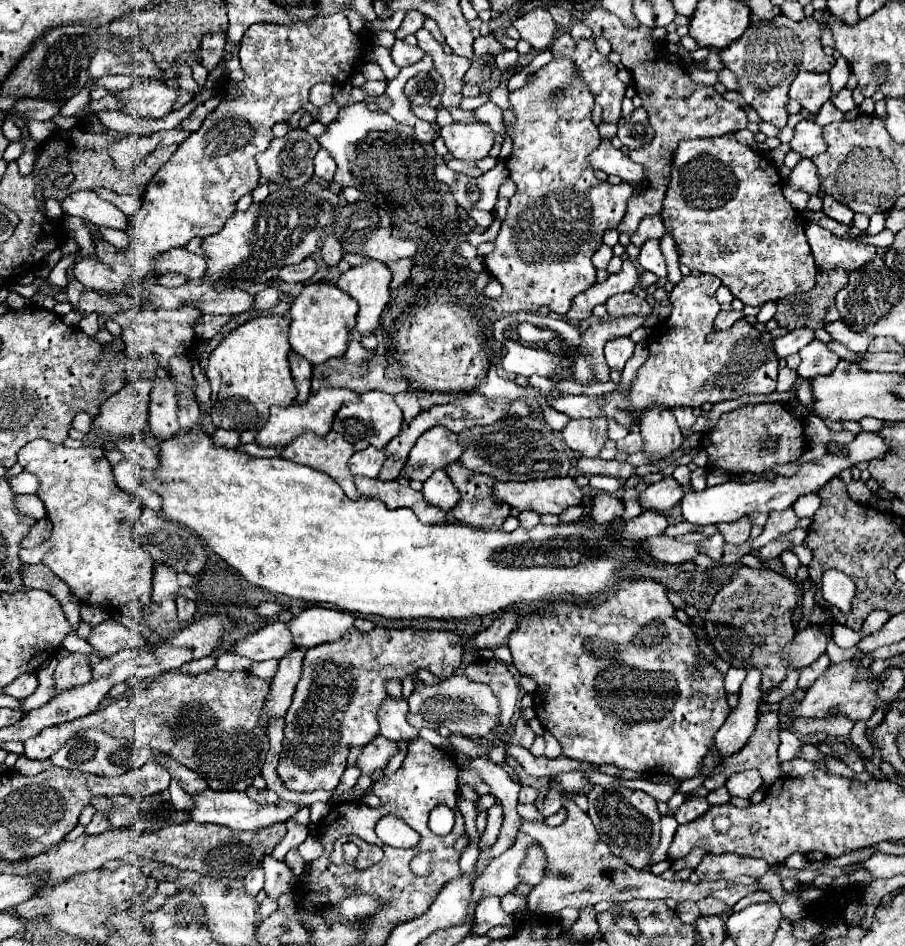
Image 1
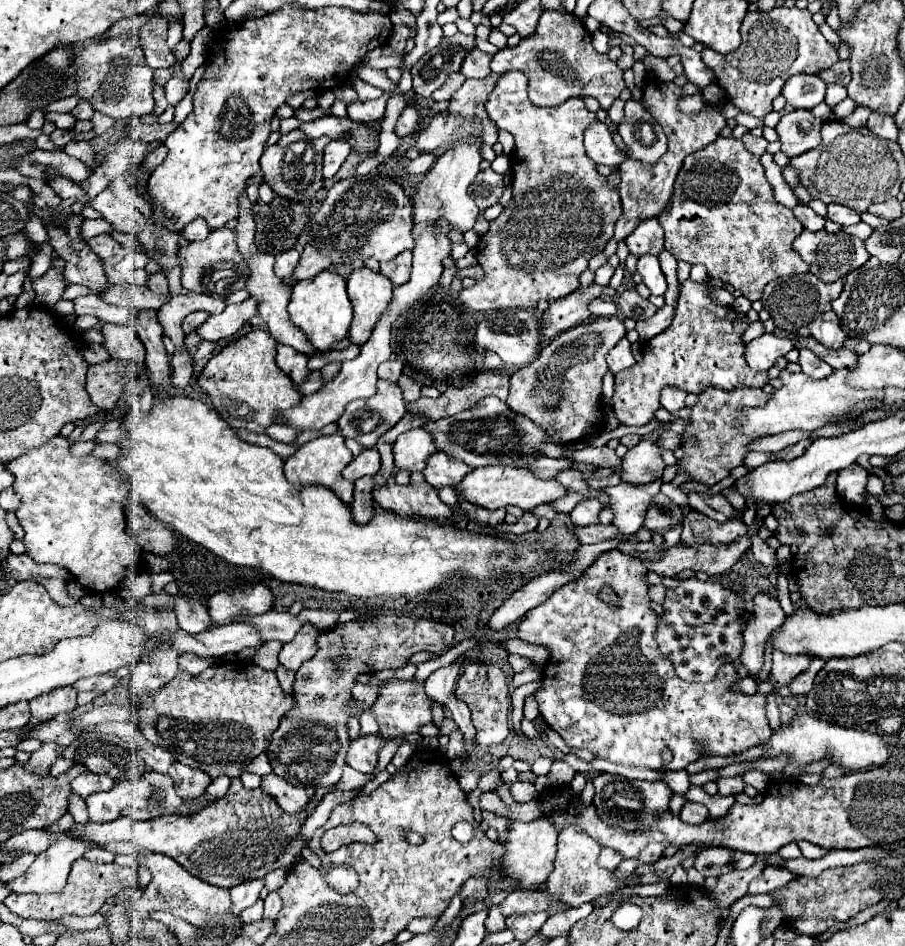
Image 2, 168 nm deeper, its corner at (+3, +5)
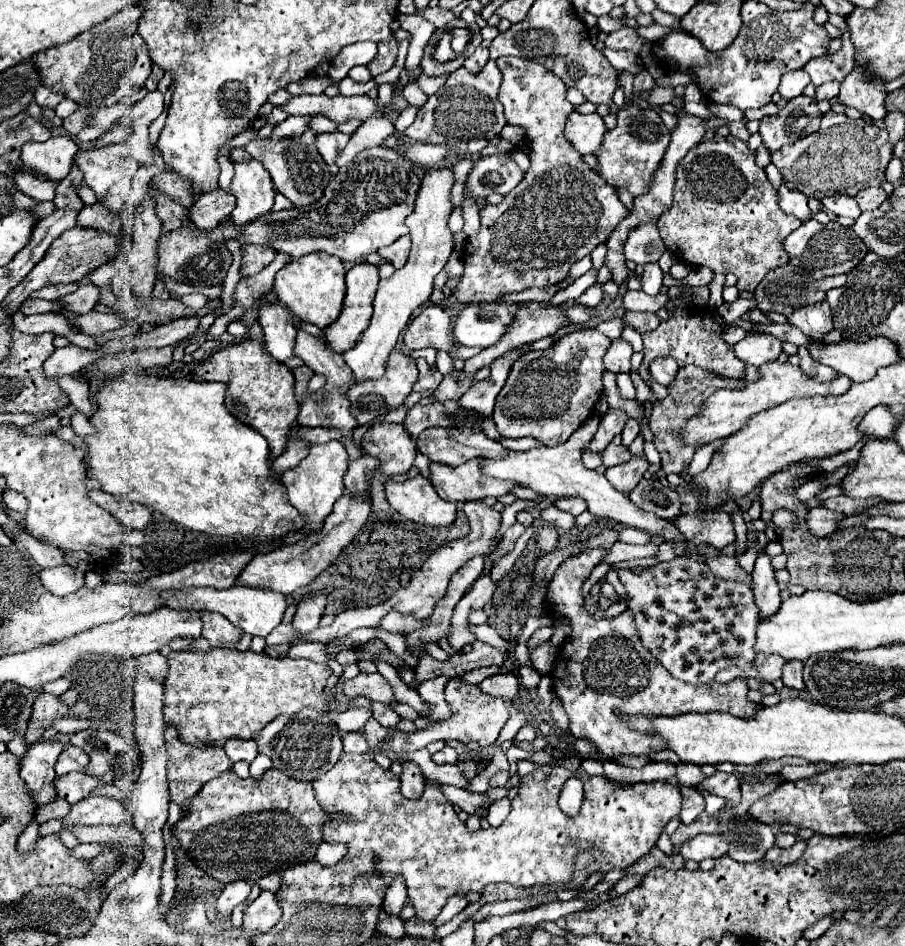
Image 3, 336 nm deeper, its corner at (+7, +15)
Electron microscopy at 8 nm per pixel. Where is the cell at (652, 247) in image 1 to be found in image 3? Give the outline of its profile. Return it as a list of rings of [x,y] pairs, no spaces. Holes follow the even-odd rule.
[[[650,262],[650,264],[644,264],[644,274],[642,274],[642,290],[650,296],[656,296],[662,288],[662,270],[658,266],[658,262]]]

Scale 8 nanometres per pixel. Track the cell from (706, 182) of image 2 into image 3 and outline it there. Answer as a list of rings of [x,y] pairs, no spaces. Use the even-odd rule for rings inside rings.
[[[714,134],[710,140],[700,142],[692,148],[678,164],[676,172],[676,188],[674,188],[674,204],[658,218],[658,230],[666,244],[666,248],[678,258],[694,266],[708,266],[720,274],[736,274],[738,276],[738,290],[754,292],[760,280],[776,266],[782,266],[790,260],[784,252],[786,236],[796,230],[802,222],[796,216],[786,214],[778,206],[778,192],[768,182],[764,170],[756,164],[756,152],[748,148],[748,142],[742,142],[728,136]]]

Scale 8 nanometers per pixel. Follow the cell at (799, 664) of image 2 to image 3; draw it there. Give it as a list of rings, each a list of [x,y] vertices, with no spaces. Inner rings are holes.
[[[756,654],[756,670],[764,682],[774,682],[782,676],[782,666],[786,664],[784,658],[774,658],[774,654]]]

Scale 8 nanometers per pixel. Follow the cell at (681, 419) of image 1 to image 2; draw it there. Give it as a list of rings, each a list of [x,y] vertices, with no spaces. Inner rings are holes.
[[[668,386],[662,390],[660,394],[660,404],[668,410],[668,412],[676,412],[680,408],[684,408],[684,398],[686,398],[686,392],[684,390],[678,390],[674,386]]]

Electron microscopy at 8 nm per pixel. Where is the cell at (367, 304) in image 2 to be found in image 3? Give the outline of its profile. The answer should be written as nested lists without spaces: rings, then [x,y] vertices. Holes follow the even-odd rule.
[[[362,262],[356,264],[354,268],[350,268],[346,272],[346,298],[344,298],[344,306],[342,312],[338,316],[338,320],[324,330],[324,340],[326,344],[330,344],[330,348],[334,348],[336,352],[346,352],[350,350],[350,346],[356,344],[360,332],[364,332],[368,328],[370,316],[372,316],[372,300],[374,300],[374,292],[378,288],[378,268],[374,264]]]

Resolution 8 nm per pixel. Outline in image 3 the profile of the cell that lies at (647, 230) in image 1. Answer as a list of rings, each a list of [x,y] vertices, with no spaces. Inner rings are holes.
[[[640,224],[638,228],[632,228],[624,244],[626,260],[632,260],[640,266],[644,266],[646,262],[656,262],[664,254],[664,250],[666,246],[658,234],[656,224]]]

